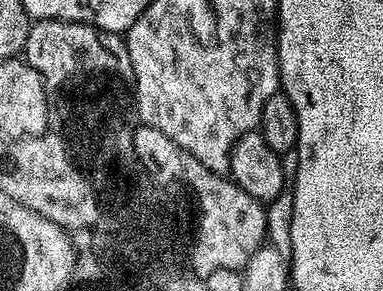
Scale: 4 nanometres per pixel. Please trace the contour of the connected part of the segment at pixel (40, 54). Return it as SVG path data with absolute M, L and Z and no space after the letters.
M34 20L26 39L24 59L40 73L45 83L69 78L79 70L93 69L113 70L122 76L134 77L126 41L119 33L103 32L101 28L77 24L74 20Z

